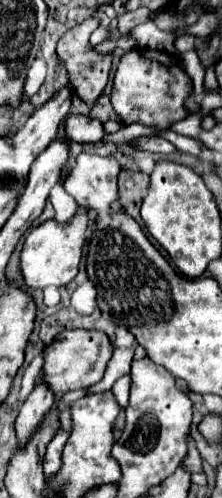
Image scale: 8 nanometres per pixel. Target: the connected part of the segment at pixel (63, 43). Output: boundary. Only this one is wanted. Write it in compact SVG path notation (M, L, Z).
M90 16L86 18L82 24L78 24L76 28L68 30L58 40L56 52L60 58L64 58L64 64L66 64L66 70L68 78L70 78L70 84L76 92L76 96L86 102L86 104L94 104L98 100L98 96L102 94L102 90L106 88L106 82L108 82L108 72L110 72L110 62L112 58L110 56L98 56L90 46L88 46L88 40L90 40L90 34L98 28L98 18Z

